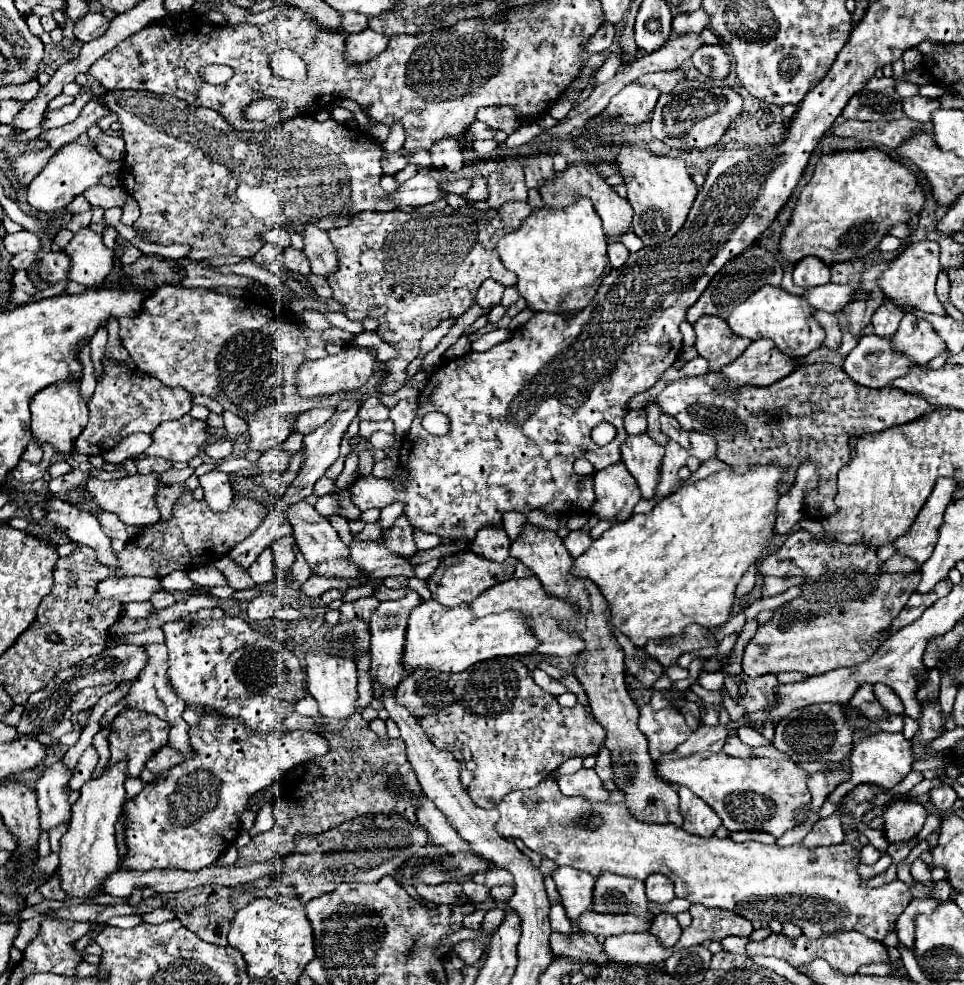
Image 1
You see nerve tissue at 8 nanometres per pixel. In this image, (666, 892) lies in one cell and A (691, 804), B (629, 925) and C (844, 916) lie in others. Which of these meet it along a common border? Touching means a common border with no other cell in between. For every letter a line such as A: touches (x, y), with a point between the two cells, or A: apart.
A: apart
B: apart
C: touches (667, 877)

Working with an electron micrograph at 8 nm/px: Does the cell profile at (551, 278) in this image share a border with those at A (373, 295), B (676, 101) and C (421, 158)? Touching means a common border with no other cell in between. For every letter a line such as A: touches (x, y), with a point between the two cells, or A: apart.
A: touches (499, 256)
B: apart
C: apart

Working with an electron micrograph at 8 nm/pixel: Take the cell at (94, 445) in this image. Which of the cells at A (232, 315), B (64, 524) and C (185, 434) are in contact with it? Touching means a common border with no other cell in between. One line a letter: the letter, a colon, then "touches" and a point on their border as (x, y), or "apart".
A: touches (163, 382)
B: apart
C: touches (169, 420)

